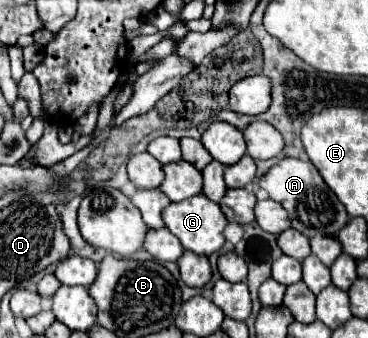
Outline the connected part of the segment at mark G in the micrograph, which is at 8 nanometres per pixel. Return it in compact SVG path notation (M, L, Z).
M198 194L194 198L182 200L178 204L170 204L166 210L162 210L162 218L166 228L182 242L182 246L194 254L200 256L210 256L212 252L218 252L226 238L224 238L224 228L228 220L224 218L220 206L216 202L210 202L204 194Z

